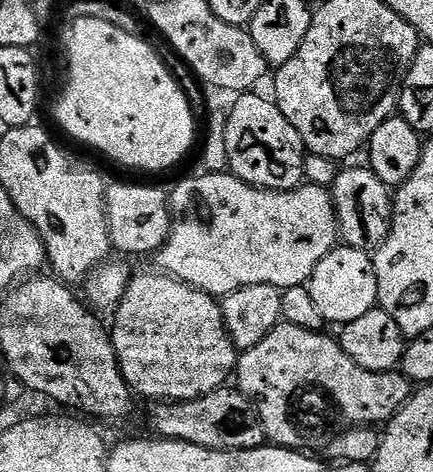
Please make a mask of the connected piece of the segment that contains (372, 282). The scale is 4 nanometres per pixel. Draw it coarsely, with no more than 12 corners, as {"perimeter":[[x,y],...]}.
{"perimeter":[[362,249],[317,263],[313,307],[336,327],[377,305],[374,263]]}

